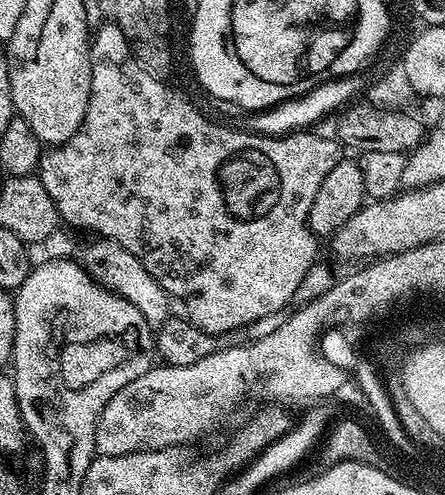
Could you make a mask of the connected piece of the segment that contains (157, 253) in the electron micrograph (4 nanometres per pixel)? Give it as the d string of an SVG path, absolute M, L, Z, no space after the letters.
M109 22L109 24L101 23L100 29L95 29L94 35L90 40L90 55L92 57L92 73L90 74L90 98L88 99L88 105L86 106L86 114L82 118L82 126L78 126L76 133L67 140L64 144L57 144L49 147L47 151L40 157L40 167L38 169L38 175L42 186L46 186L46 194L50 194L50 198L54 198L54 206L58 210L61 221L69 229L72 228L85 228L88 232L96 232L97 237L113 240L118 242L118 246L122 246L126 250L130 250L130 254L134 254L134 258L138 258L142 262L142 266L145 270L151 274L151 276L164 287L165 292L168 293L169 297L173 301L176 300L180 303L183 319L187 320L188 323L193 324L198 330L202 330L207 336L218 336L223 337L224 332L232 332L235 328L244 328L247 324L252 324L255 320L264 320L267 316L272 316L275 312L280 312L292 299L296 296L296 291L304 284L304 279L308 276L308 271L316 264L316 244L318 244L318 237L316 237L308 228L308 215L310 214L310 206L314 202L314 194L318 194L318 186L322 186L322 178L326 178L326 174L330 174L330 170L334 170L334 166L338 166L338 162L342 158L342 145L339 140L333 138L331 135L328 136L315 136L312 130L297 130L287 135L257 135L255 132L248 132L241 130L239 127L236 128L223 128L220 124L211 124L207 120L205 113L201 109L184 104L184 101L176 99L176 96L172 96L167 89L164 89L160 84L156 84L156 81L144 76L141 65L135 65L131 60L128 60L129 53L128 49L124 46L124 40L121 36L122 30L115 22Z

